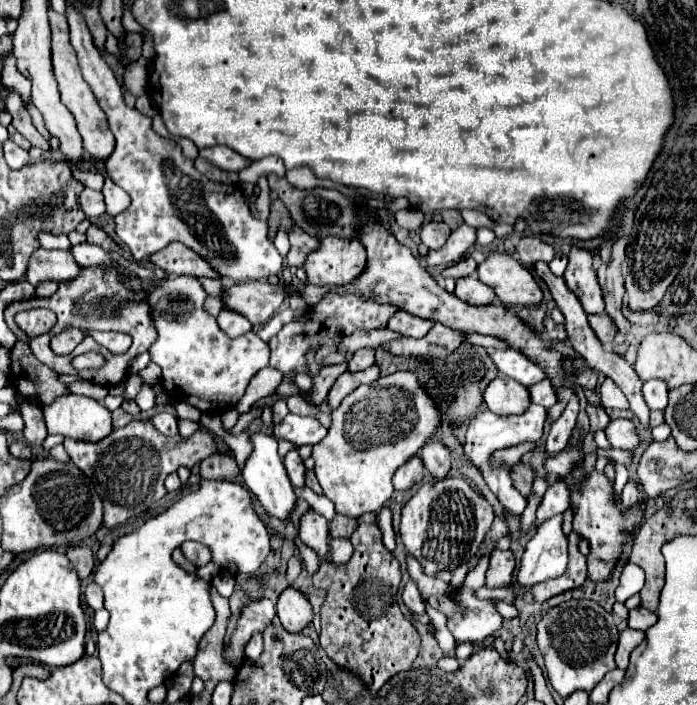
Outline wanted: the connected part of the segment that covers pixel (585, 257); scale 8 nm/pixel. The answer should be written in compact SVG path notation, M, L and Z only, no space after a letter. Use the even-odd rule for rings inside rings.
M572 248L568 260L570 262L564 272L568 288L578 296L586 314L600 314L604 310L604 300L596 268L592 264L592 252L586 248Z

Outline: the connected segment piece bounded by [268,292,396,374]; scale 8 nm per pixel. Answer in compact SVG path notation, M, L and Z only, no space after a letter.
M326 292L320 302L312 308L312 314L308 314L302 320L292 320L290 324L284 324L284 328L270 338L268 346L272 350L270 366L282 370L284 374L310 374L306 352L314 350L314 358L318 366L322 366L324 358L328 354L338 352L342 338L350 336L354 330L370 330L370 328L386 328L388 320L396 314L396 308L390 304L378 304L372 298L358 296L358 294L338 294L338 292Z

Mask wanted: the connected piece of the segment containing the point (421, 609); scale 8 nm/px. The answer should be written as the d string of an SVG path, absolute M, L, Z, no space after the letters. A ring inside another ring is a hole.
M410 580L404 588L404 594L402 594L402 600L404 604L414 612L414 614L426 614L426 604L424 604L424 598L420 594L420 590L416 588L416 582Z

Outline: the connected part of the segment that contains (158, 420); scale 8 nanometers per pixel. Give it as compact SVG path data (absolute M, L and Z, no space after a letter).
M158 412L158 414L154 414L150 418L150 422L164 436L176 436L178 434L178 426L176 426L178 418L174 414L170 414L170 412Z

